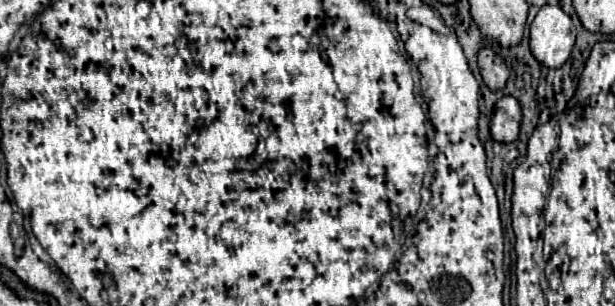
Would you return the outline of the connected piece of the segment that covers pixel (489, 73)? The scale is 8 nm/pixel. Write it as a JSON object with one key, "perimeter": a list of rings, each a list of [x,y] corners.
{"perimeter":[[[483,47],[477,55],[479,59],[479,69],[481,69],[481,77],[485,81],[485,85],[493,91],[497,89],[503,89],[505,87],[505,81],[509,77],[509,71],[505,67],[505,61],[503,57],[499,57],[493,49],[487,49]]]}

